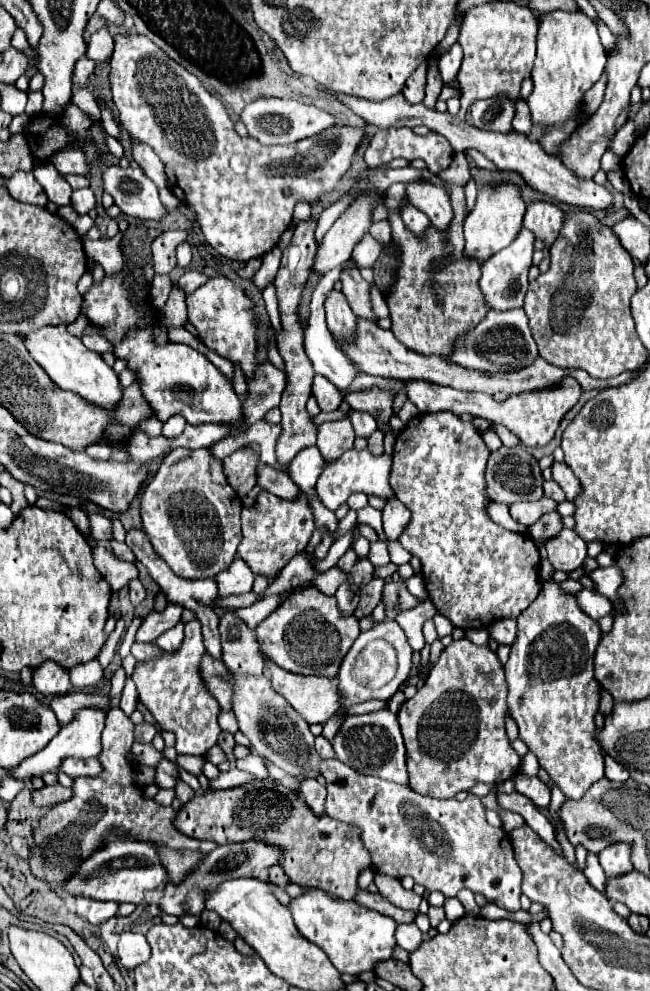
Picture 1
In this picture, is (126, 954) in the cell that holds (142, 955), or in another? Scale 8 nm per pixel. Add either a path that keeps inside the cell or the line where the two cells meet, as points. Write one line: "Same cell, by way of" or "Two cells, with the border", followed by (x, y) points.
Same cell, by way of (136, 946)

